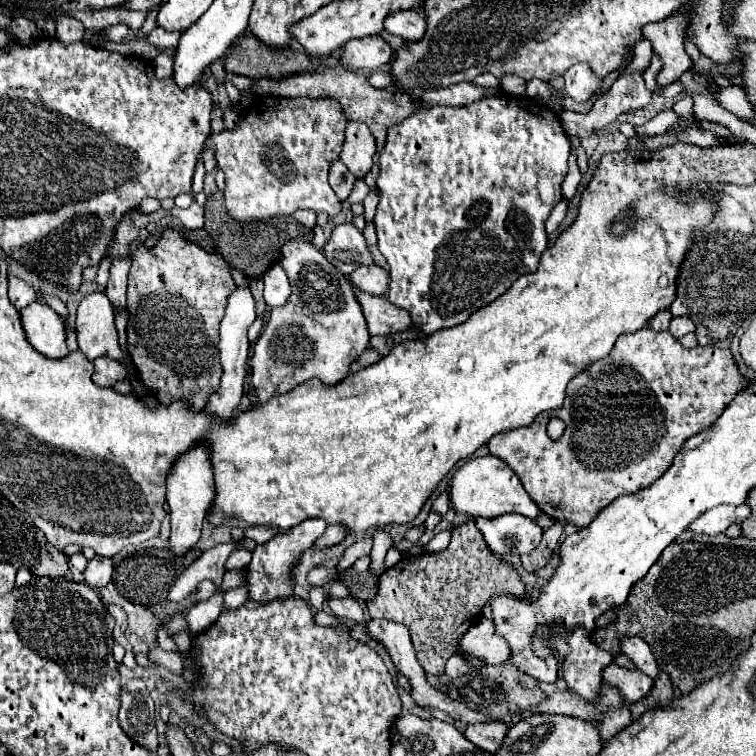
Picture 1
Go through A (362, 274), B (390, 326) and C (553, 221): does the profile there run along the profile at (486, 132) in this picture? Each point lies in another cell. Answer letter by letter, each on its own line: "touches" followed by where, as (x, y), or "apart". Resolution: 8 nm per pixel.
A: touches (389, 282)
B: touches (402, 309)
C: touches (548, 216)

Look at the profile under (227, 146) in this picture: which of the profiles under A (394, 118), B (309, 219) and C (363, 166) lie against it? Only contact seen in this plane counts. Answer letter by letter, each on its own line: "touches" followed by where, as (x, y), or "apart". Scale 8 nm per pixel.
A: touches (315, 98)
B: touches (306, 208)
C: touches (343, 138)

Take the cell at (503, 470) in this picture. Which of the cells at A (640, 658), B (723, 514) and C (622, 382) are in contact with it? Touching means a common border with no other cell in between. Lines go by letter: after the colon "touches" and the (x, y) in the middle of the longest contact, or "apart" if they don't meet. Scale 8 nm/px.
A: apart
B: apart
C: touches (518, 479)

